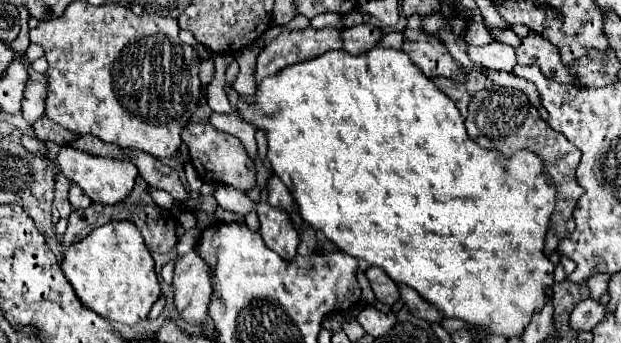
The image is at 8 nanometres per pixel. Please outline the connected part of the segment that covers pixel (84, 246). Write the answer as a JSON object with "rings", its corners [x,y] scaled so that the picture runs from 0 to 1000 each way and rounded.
{"rings":[[[176,647],[150,671],[130,706],[114,711],[101,741],[98,787],[140,898],[195,945],[211,950],[233,933],[243,892],[259,863],[246,746],[237,729],[227,676],[211,647]]]}

